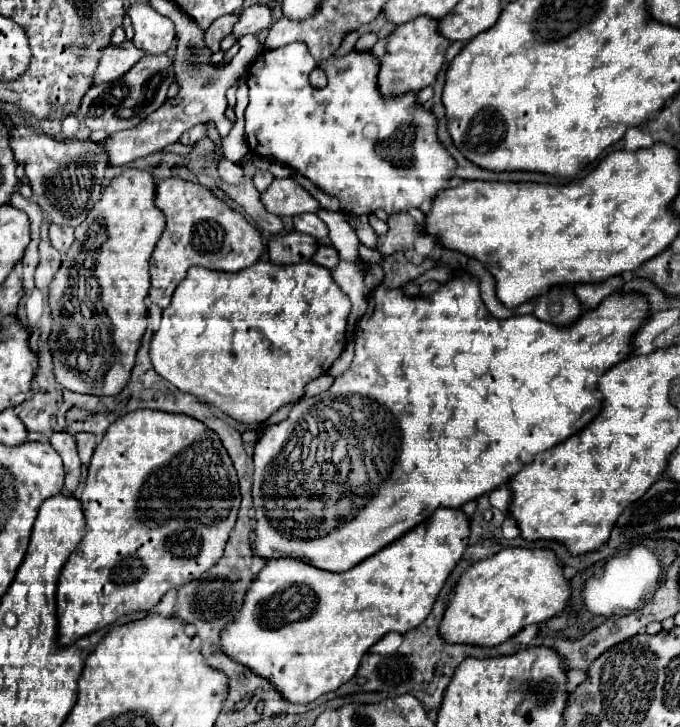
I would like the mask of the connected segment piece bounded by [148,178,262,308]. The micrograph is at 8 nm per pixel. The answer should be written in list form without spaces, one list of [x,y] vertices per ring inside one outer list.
[[[182,178],[156,182],[156,208],[166,216],[166,226],[150,260],[152,286],[148,298],[160,308],[170,306],[172,294],[186,278],[188,268],[202,266],[218,272],[240,272],[252,266],[262,254],[260,232],[200,184]]]

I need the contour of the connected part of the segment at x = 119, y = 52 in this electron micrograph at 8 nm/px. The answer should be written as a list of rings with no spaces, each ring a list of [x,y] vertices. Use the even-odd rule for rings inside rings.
[[[124,42],[120,46],[110,44],[98,62],[98,68],[94,74],[94,84],[112,82],[112,80],[124,76],[142,56],[144,56],[144,50],[138,50],[134,44],[132,46],[124,46]]]

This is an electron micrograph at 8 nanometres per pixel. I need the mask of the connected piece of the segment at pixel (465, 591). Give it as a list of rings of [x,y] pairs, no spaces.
[[[504,548],[486,560],[474,562],[458,578],[454,598],[446,606],[438,632],[448,644],[492,648],[518,634],[524,626],[558,616],[566,608],[568,598],[570,584],[552,550]]]

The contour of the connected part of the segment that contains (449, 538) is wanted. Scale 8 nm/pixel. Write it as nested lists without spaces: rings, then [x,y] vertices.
[[[440,508],[376,556],[366,558],[342,574],[324,572],[294,558],[270,560],[248,588],[236,620],[220,632],[220,648],[234,662],[246,666],[256,676],[266,678],[284,700],[292,704],[310,704],[348,682],[356,674],[362,656],[384,634],[404,634],[430,614],[438,592],[468,546],[468,534],[470,526],[462,510]]]

